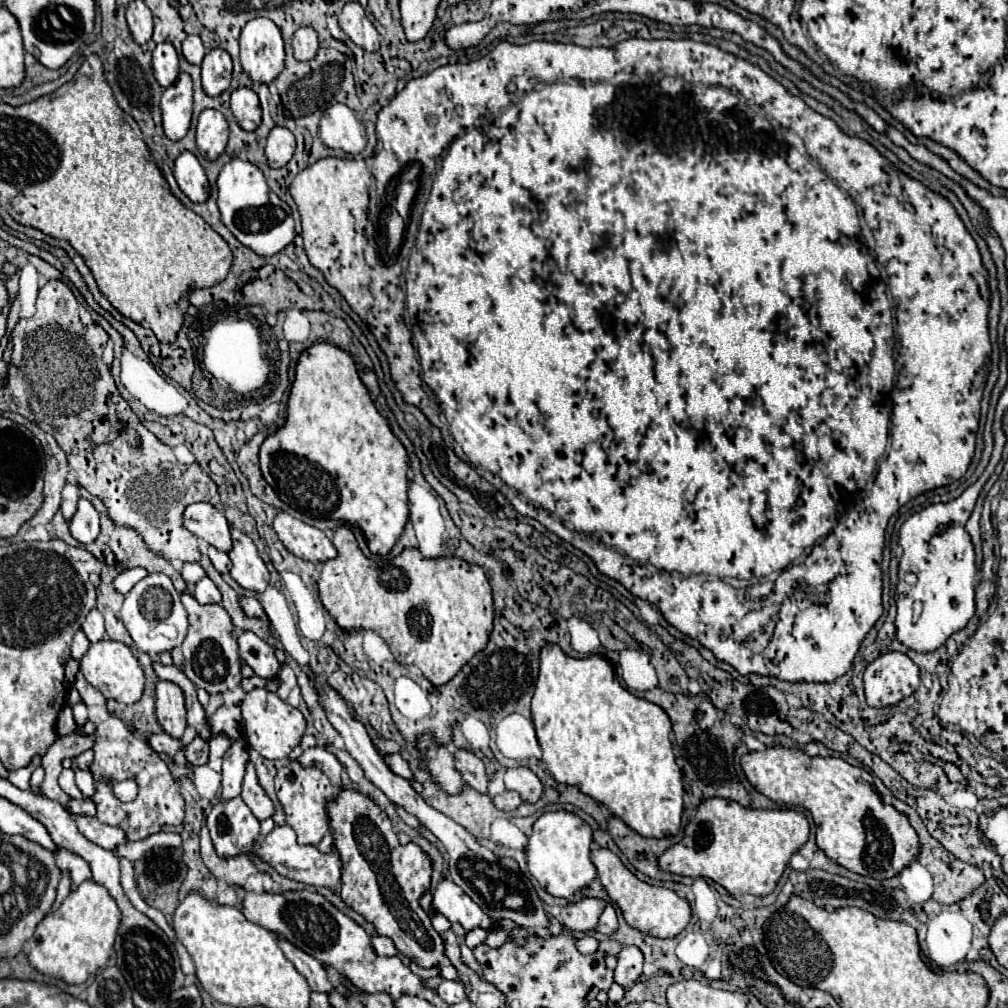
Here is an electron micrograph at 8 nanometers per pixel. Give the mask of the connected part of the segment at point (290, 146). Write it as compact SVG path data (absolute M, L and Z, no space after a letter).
M274 127L268 135L268 143L266 143L266 157L268 157L268 165L278 169L284 167L292 155L296 151L296 141L294 135L286 129L286 127Z

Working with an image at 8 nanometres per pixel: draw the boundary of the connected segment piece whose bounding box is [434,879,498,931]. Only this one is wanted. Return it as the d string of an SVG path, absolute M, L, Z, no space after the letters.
M444 879L434 891L434 907L450 923L460 923L466 931L482 927L486 931L498 927L498 921L490 919L452 879Z

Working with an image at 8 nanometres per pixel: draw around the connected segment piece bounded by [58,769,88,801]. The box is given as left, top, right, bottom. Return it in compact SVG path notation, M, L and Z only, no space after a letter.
M64 769L62 773L60 773L60 787L62 787L62 791L64 793L68 793L70 797L74 797L74 799L80 799L80 801L88 801L88 797L76 787L76 783L74 783L74 771L72 769Z

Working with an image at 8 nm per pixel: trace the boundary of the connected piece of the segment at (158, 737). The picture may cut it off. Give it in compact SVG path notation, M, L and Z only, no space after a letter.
M156 733L150 735L146 739L146 743L156 751L156 753L166 753L166 755L174 755L178 751L182 751L182 743L178 739L172 739L168 733Z

